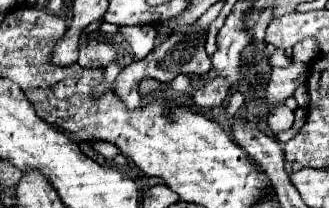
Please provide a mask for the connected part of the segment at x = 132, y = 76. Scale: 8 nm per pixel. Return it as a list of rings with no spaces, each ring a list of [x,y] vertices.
[[[194,28],[194,30],[186,32],[186,34],[172,34],[168,40],[158,44],[144,60],[132,62],[132,64],[126,66],[126,70],[122,70],[122,74],[114,82],[116,94],[128,104],[130,110],[134,110],[141,106],[141,96],[139,93],[134,93],[134,86],[142,78],[156,78],[160,82],[170,82],[178,74],[190,74],[190,76],[192,74],[196,74],[196,76],[208,74],[212,64],[208,64],[208,54],[204,50],[204,42],[206,42],[206,32],[198,30],[198,28]]]

